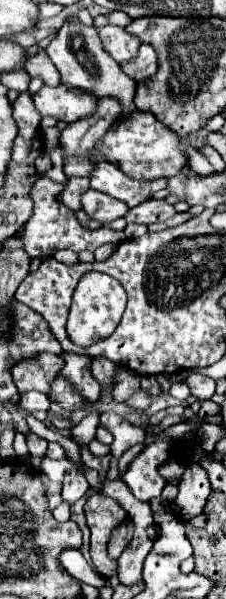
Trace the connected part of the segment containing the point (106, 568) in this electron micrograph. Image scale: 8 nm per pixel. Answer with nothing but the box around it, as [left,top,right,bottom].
[85,492,129,578]

